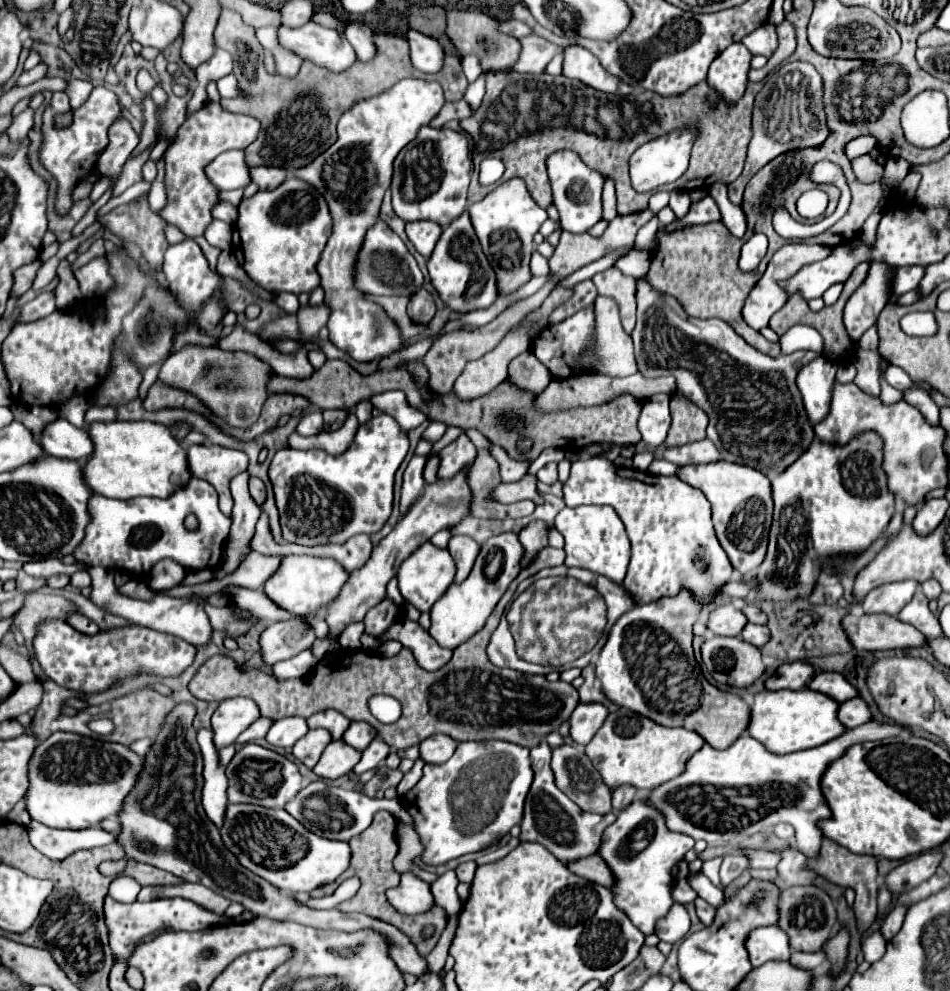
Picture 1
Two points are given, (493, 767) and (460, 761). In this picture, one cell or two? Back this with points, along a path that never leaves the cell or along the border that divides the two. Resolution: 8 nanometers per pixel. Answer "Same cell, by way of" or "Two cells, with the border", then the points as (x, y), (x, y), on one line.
Same cell, by way of (478, 753)

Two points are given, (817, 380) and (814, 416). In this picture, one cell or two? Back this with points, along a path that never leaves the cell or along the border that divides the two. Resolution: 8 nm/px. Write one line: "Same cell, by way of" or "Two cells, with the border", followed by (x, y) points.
Same cell, by way of (810, 407)

